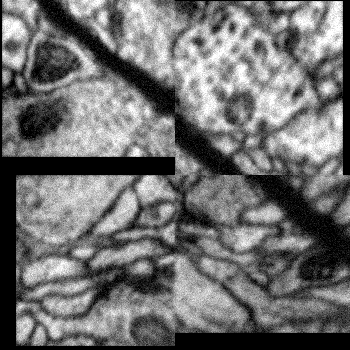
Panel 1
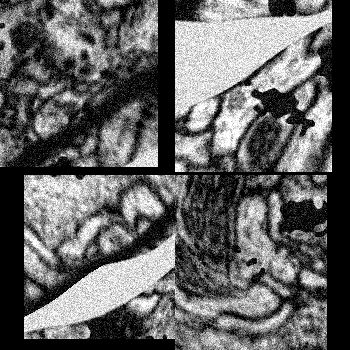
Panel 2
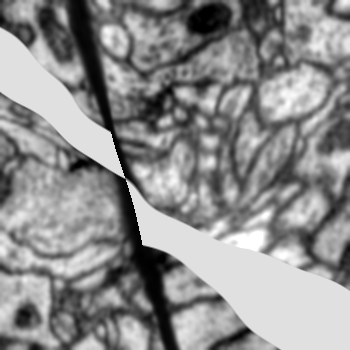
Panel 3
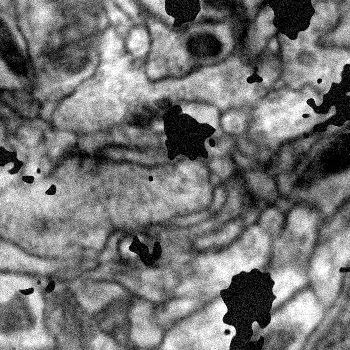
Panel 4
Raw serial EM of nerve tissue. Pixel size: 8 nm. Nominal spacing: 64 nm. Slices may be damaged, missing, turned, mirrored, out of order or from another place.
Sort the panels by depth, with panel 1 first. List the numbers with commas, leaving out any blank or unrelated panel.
1, 2, 3, 4

